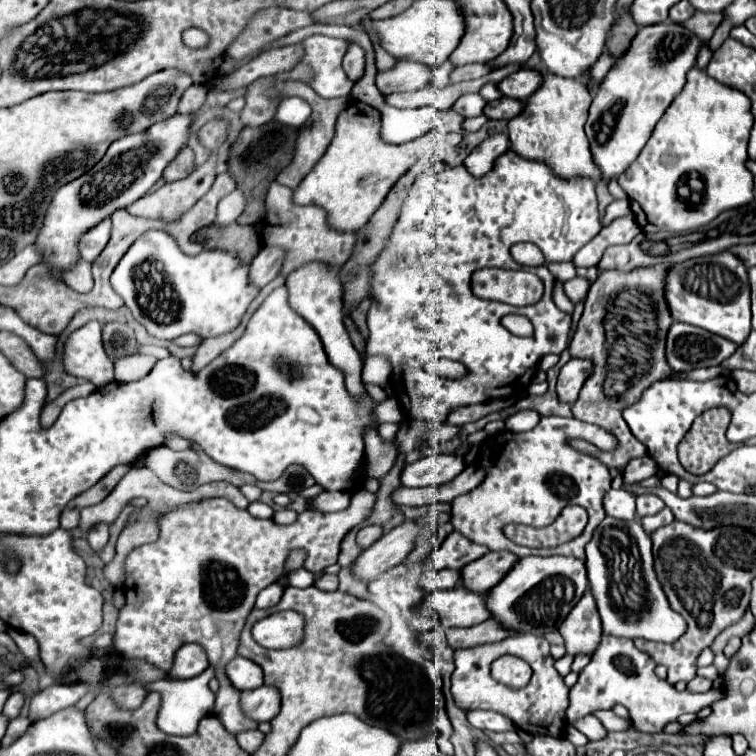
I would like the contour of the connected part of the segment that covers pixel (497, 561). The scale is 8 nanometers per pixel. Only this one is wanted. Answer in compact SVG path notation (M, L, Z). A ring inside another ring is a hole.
M505 550L489 552L461 570L461 584L469 584L473 590L489 592L505 578L505 574L515 566L517 560L519 558L515 554Z

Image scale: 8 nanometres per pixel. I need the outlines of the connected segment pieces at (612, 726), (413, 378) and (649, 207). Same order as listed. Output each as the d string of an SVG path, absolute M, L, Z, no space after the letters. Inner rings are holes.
M601 710L601 714L595 714L595 716L597 716L597 718L601 718L601 722L607 726L607 730L617 730L617 732L623 732L623 730L633 728L633 722L631 722L631 720L619 718L613 710Z
M511 150L497 158L497 170L489 174L489 178L469 178L465 174L465 166L457 166L457 170L433 172L427 170L417 176L413 182L409 196L403 204L401 216L393 228L387 248L381 252L377 262L373 264L373 282L371 282L371 298L373 306L367 316L369 340L365 354L383 354L389 358L393 366L391 386L395 396L411 420L431 422L433 434L429 436L429 446L439 446L459 436L461 428L447 424L447 414L455 406L475 404L497 398L523 396L531 382L537 364L545 354L561 354L569 344L571 332L571 314L561 312L551 298L553 276L545 266L527 268L513 260L509 248L517 242L533 242L539 246L547 262L563 262L571 260L579 248L583 248L589 240L593 240L599 230L599 212L597 198L593 190L593 182L561 182L561 178L553 178L553 172L541 162L525 162L525 158L517 158ZM485 268L511 268L511 270L529 270L539 274L545 284L545 292L541 302L535 306L515 308L501 302L485 302L481 298L473 298L469 290L469 278L473 270ZM505 314L523 314L531 320L535 332L531 338L513 336L509 330L501 326L501 318ZM435 358L451 358L461 362L467 368L467 374L459 380L439 378L437 374L427 374L425 364Z
M693 68L687 74L685 88L665 110L637 160L617 178L641 230L697 230L717 218L717 214L749 204L755 194L753 174L749 174L747 168L751 126L753 114L749 98L709 78L703 70ZM689 172L697 172L703 182L703 194L695 206L677 198L677 182Z

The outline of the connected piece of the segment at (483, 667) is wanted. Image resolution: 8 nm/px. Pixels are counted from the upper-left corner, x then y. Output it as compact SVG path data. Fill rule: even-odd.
M521 634L507 638L505 642L495 642L495 644L483 644L483 646L473 646L473 648L461 648L455 652L455 672L451 676L451 692L459 708L471 710L471 708L485 708L485 710L495 710L507 718L513 720L513 724L525 732L545 732L549 736L563 736L563 730L567 728L567 718L565 710L569 706L569 688L565 686L563 678L553 666L553 656L549 652L549 642L543 636L531 636L531 634ZM513 654L525 660L533 676L527 686L513 690L505 684L499 684L491 678L489 666L493 660L499 656Z

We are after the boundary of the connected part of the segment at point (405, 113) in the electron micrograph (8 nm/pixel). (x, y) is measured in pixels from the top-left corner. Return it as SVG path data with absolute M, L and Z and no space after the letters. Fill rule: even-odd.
M387 106L383 114L383 126L381 126L381 136L389 144L405 144L409 140L415 140L423 136L425 132L437 128L441 134L451 134L457 132L465 136L467 132L463 130L463 116L457 114L453 108L447 112L437 110L433 106L421 106L413 110L399 110Z

